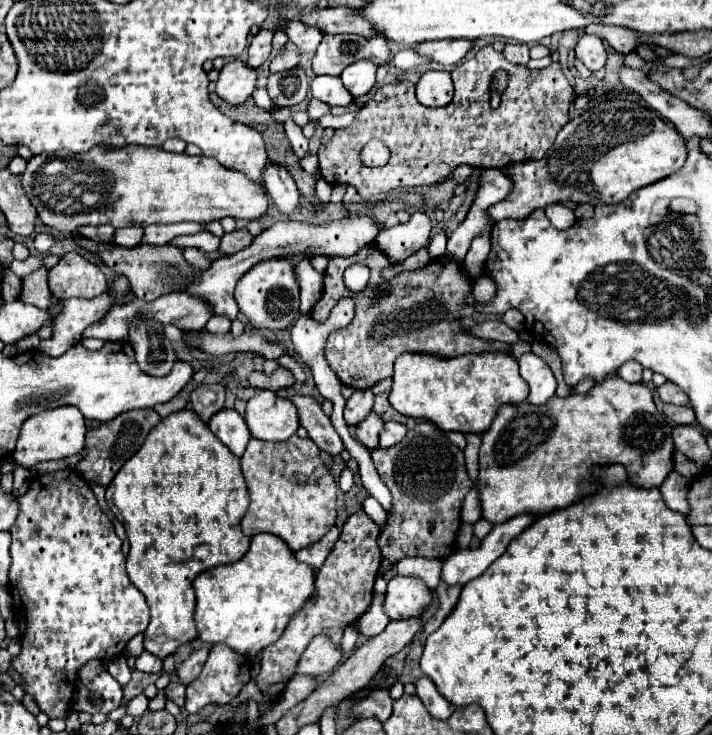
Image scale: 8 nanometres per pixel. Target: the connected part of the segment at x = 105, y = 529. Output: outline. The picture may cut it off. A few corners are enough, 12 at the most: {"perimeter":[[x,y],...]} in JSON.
{"perimeter":[[75,471],[17,497],[11,667],[49,719],[149,625]]}

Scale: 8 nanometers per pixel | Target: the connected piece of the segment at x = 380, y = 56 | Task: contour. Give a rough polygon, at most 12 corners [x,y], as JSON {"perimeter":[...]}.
{"perimeter":[[323,35],[313,57],[315,75],[369,59],[391,59],[387,39]]}

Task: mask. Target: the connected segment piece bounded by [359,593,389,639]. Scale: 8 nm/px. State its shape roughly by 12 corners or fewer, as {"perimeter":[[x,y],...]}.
{"perimeter":[[375,593],[359,619],[361,639],[381,633],[389,623],[383,595]]}

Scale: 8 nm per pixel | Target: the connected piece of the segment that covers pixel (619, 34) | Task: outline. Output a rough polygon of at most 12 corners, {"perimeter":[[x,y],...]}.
{"perimeter":[[589,25],[585,33],[607,39],[617,51],[637,47],[631,29],[615,25]]}

